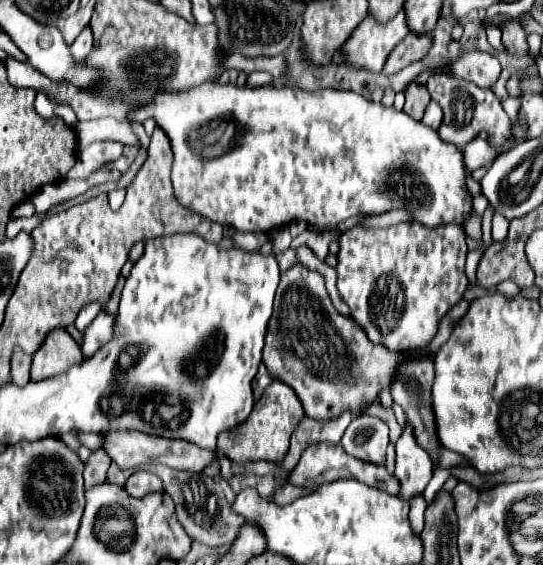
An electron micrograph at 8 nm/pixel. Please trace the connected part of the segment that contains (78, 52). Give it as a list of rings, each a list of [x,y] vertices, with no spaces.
[[[85,26],[85,28],[83,28],[83,32],[75,38],[75,42],[73,42],[69,48],[71,48],[73,58],[75,58],[75,60],[79,60],[79,58],[83,58],[83,56],[87,56],[87,54],[89,54],[91,46],[93,46],[93,34],[91,34],[89,26]]]

